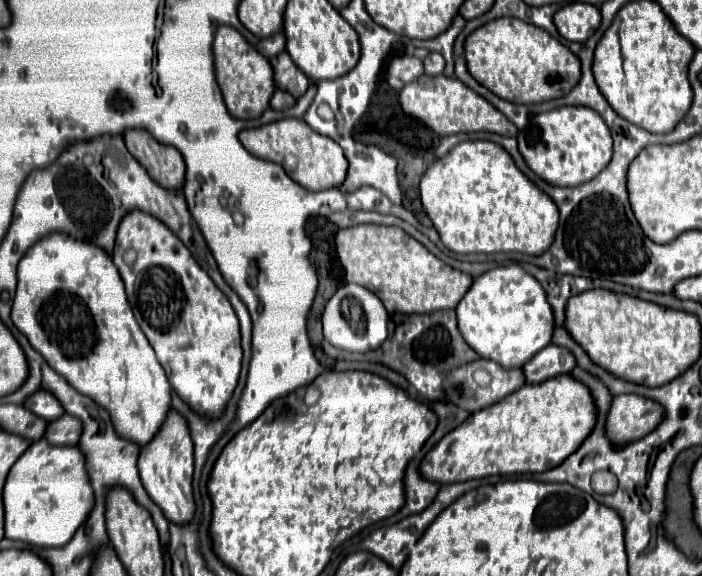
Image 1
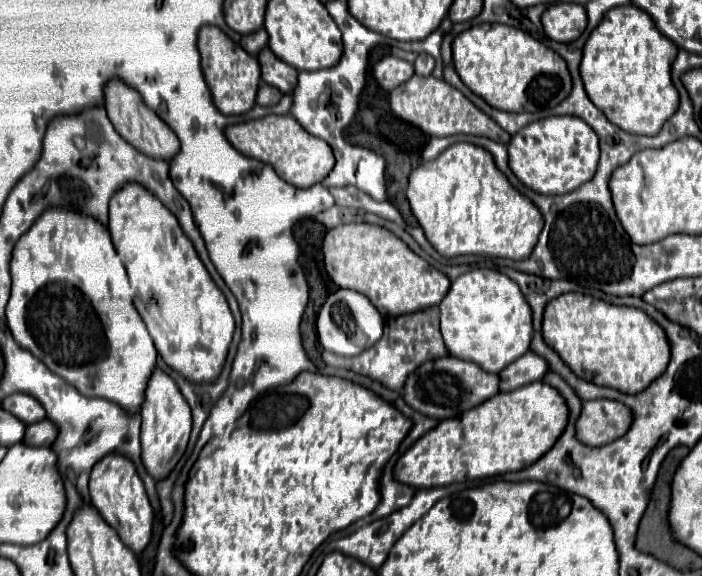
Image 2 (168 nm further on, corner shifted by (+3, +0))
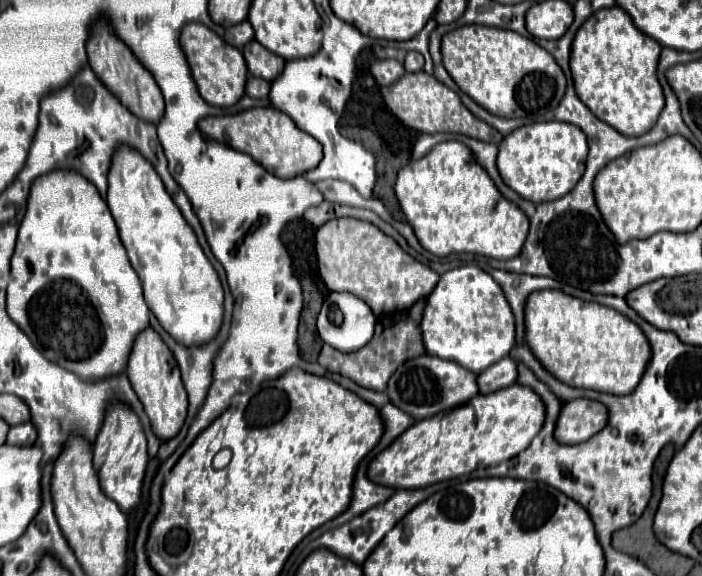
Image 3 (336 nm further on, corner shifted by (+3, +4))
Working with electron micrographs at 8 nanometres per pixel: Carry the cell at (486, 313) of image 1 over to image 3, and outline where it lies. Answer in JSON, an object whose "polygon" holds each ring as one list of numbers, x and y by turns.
{"polygon":[[462,266,442,274,438,286,426,298,426,308,422,318,422,336,426,338,428,354,434,354,444,360,454,360,466,370,480,374,510,354,510,350,516,344,516,322,514,322,512,308,506,296,502,294,502,288,498,286,498,282,478,266]]}

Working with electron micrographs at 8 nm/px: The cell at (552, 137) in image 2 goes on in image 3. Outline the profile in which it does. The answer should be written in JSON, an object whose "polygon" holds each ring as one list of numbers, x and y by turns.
{"polygon":[[534,122,510,132,498,146,498,170,504,182,522,198,542,202,556,200,574,188,586,170,588,138,570,122]]}

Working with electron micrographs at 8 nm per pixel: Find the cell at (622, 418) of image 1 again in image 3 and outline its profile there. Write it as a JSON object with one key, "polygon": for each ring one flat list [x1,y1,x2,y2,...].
{"polygon":[[576,398,564,402,562,416,558,418,558,432,554,436,560,444,578,444,590,440,598,430,608,426,608,408,598,400]]}

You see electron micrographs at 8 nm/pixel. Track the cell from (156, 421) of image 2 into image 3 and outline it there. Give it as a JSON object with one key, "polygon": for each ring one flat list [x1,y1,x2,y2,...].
{"polygon":[[152,328,144,330,136,338,134,350,128,360,126,374,130,378,134,392,138,394,138,398,144,406,144,412,150,418,150,426,152,426,152,432,156,434,156,438,160,442,168,442,174,436,178,436,184,426,186,414,188,414,188,396,186,396,184,384,180,380,180,370,178,370,178,364,176,364,172,352,168,350,168,346,160,340,160,336]]}

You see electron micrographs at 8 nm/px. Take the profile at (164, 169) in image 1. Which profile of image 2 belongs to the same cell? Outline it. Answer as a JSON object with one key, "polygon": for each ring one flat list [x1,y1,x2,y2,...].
{"polygon":[[112,78,106,86,104,86,104,108,108,112,108,118,112,120,114,128,120,132,120,136,124,140,128,140,134,148,138,148,140,152,152,156,152,158,162,158,162,160,170,160,178,150,180,150,180,142,176,138,176,134,170,130,170,126,156,114,152,112,142,96,126,86,122,80]]}

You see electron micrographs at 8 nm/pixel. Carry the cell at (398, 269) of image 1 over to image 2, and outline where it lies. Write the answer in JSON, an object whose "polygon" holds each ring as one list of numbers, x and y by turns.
{"polygon":[[342,224,324,236,324,268,332,282,340,288,364,294,378,312,388,316,408,314,420,308,436,306,446,296,450,280,416,256,398,236,374,224]]}

